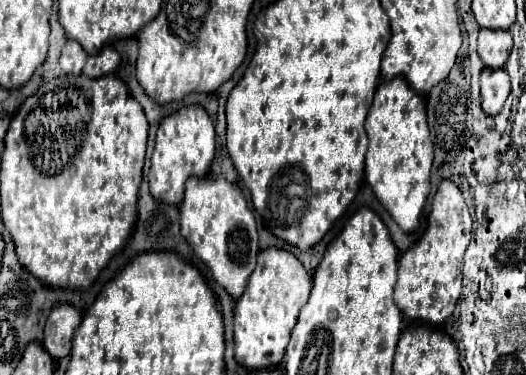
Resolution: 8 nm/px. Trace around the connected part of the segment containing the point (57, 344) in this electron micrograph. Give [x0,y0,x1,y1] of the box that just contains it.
[43,304,81,358]

